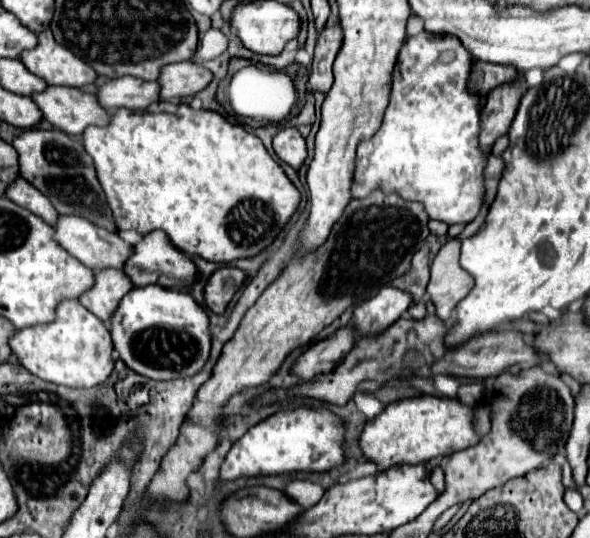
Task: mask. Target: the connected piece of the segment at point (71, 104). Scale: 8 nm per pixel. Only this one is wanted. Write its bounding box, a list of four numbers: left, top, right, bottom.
[32,86,110,134]

